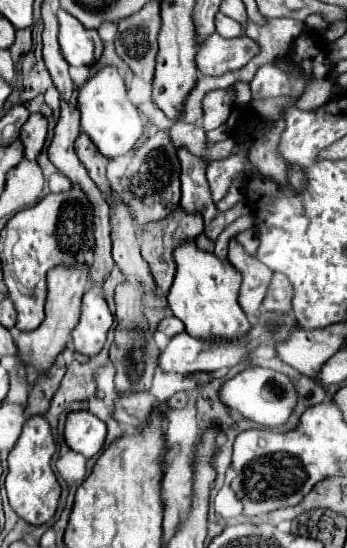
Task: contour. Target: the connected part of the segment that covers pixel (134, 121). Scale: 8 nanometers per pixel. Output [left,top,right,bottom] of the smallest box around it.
[77,66,143,156]

